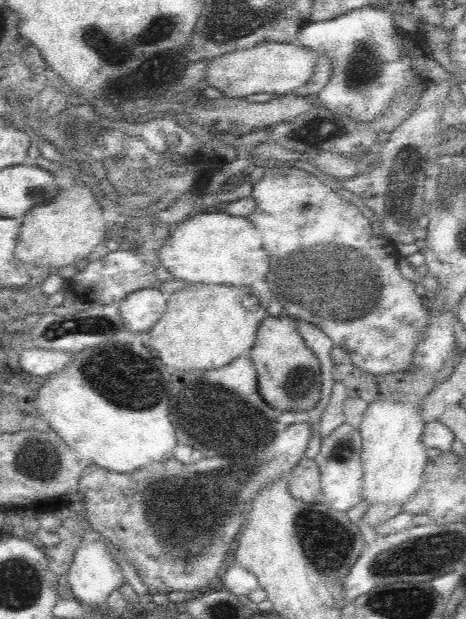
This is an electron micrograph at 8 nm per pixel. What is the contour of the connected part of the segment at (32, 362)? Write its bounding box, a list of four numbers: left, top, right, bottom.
[18,345,71,378]

